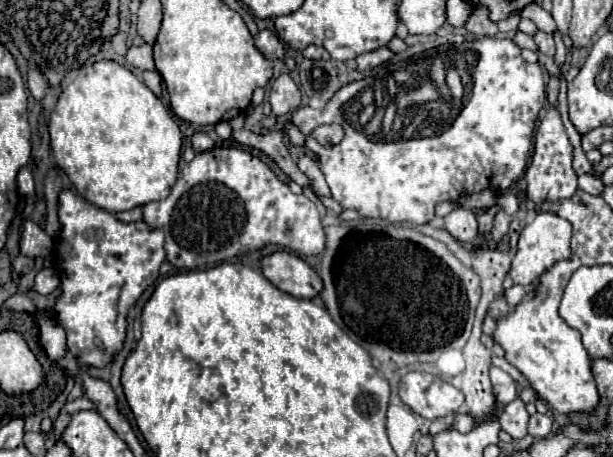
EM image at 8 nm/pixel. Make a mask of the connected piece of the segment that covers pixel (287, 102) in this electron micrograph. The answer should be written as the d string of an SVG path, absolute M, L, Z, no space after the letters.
M288 74L278 76L272 82L272 90L270 90L270 106L272 106L272 114L274 116L284 116L294 112L300 106L300 90L294 84L294 80Z

